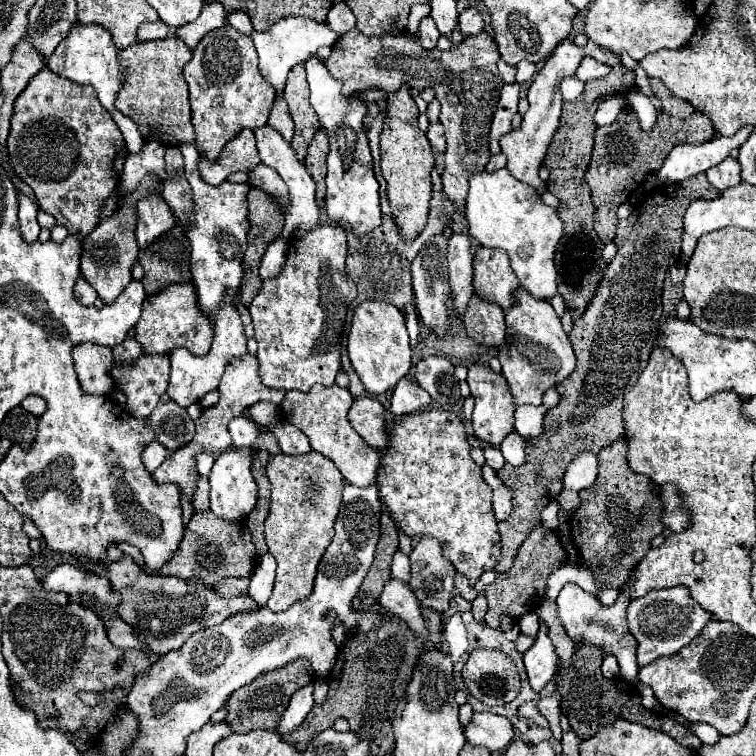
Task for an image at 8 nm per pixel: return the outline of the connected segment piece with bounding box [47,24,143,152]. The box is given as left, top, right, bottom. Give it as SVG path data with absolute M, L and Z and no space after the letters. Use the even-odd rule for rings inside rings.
M75 24L71 28L69 36L51 54L51 58L47 60L47 66L55 74L63 74L71 82L91 84L99 94L99 102L113 116L115 124L123 132L123 138L125 138L125 144L129 148L129 152L141 150L143 136L137 130L137 124L133 124L133 120L129 116L121 114L115 108L115 98L117 98L117 92L121 90L121 84L123 84L123 74L121 74L121 66L119 66L119 48L113 44L111 32L107 28L103 28L101 24Z

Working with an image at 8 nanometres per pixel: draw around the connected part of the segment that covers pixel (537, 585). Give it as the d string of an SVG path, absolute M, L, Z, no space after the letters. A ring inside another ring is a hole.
M537 526L527 540L519 546L519 552L515 556L515 564L509 568L505 574L497 574L497 578L485 588L485 598L489 604L489 610L485 614L485 622L491 628L499 628L499 616L509 614L513 618L523 616L525 612L537 610L539 604L545 600L545 588L547 588L547 578L551 572L567 564L567 552L557 536L555 530Z

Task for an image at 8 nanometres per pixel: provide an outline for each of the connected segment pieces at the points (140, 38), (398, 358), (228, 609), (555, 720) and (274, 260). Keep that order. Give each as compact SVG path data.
M157 20L151 24L141 24L137 30L137 42L147 42L147 40L163 40L169 36L169 28Z
M365 300L355 308L351 332L349 332L349 358L351 364L359 376L359 380L365 384L367 392L381 394L407 376L411 368L411 348L409 348L409 334L405 328L405 318L389 302L381 300Z
M123 556L117 562L109 564L109 580L113 588L121 592L121 620L135 628L135 634L145 642L153 652L167 654L183 646L201 628L217 626L225 618L231 618L239 612L255 612L259 604L251 596L219 596L213 588L207 588L201 582L185 582L181 578L165 578L159 574L147 574L141 570L131 556Z
M541 698L539 700L539 712L549 720L549 726L551 726L553 732L561 732L561 728L559 728L561 710L559 710L559 700L557 698Z
M277 236L273 242L269 242L259 266L259 274L263 280L277 276L277 272L285 264L285 252L287 252L287 240L283 236Z

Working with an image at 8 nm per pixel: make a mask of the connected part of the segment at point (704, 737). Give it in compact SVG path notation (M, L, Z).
M691 722L691 726L693 726L693 732L701 738L701 742L703 742L705 746L717 744L719 738L721 738L721 734L719 734L713 726L709 726L709 724L697 724L697 722Z

